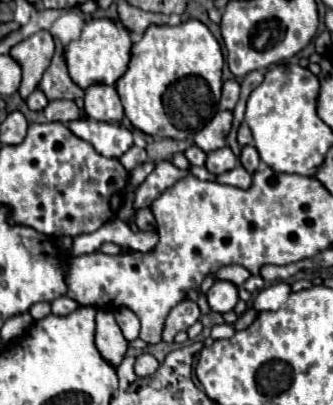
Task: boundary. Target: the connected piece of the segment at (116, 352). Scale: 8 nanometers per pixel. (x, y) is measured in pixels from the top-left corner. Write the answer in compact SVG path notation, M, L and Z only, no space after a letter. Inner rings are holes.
M96 310L96 348L114 368L120 366L128 350L128 340L122 336L122 330L110 310Z

